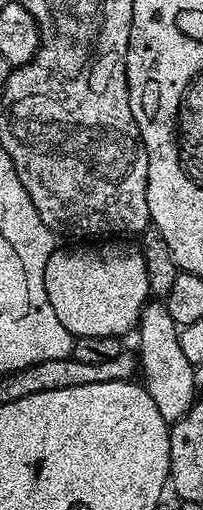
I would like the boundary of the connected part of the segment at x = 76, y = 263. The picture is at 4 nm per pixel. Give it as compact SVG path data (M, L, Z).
M97 243L94 249L61 249L61 247L54 248L52 255L47 259L47 267L45 268L45 286L47 287L47 299L51 299L51 307L55 307L55 315L59 315L59 323L63 323L63 327L67 327L67 331L73 334L74 338L79 337L115 337L120 338L121 333L125 333L129 328L136 326L141 320L141 312L144 311L147 302L150 300L151 294L149 291L149 284L147 283L147 267L143 263L143 255L140 248L136 244L133 245L101 245L105 243Z

